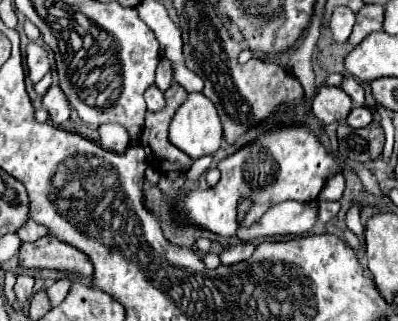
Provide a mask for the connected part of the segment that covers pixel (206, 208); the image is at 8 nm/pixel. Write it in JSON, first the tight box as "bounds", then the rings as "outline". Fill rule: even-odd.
{"bounds":[158,125,340,237],"outline":[[[278,125],[276,129],[266,131],[260,135],[256,141],[244,145],[236,153],[228,155],[218,163],[220,171],[220,181],[206,189],[206,191],[190,191],[186,195],[184,187],[184,175],[180,173],[166,173],[160,177],[158,187],[162,189],[164,197],[172,201],[176,211],[180,213],[182,219],[188,217],[198,221],[202,227],[210,229],[216,235],[230,237],[236,233],[238,227],[248,227],[258,221],[266,209],[288,201],[288,199],[298,199],[298,201],[308,201],[316,199],[320,191],[324,189],[324,181],[328,177],[334,177],[340,173],[338,161],[326,151],[322,141],[314,135],[314,131],[306,125]],[[240,199],[248,199],[250,211],[244,215],[242,221],[238,221],[238,203]]]}

